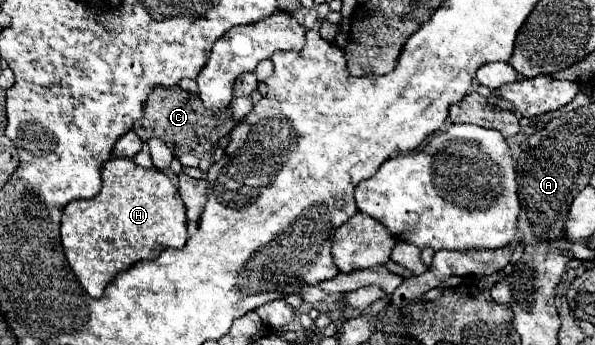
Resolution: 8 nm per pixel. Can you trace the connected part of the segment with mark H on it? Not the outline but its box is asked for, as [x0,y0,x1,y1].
[61,158,187,298]

